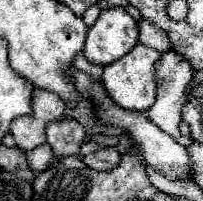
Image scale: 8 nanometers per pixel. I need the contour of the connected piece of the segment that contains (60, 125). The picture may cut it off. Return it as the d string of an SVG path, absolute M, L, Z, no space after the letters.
M62 117L46 125L46 141L58 157L78 155L78 147L84 143L84 137L84 127L70 117Z

